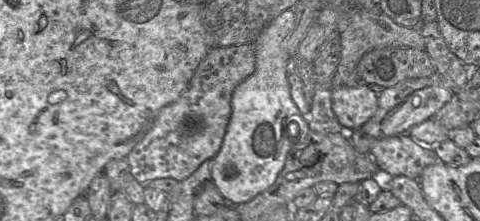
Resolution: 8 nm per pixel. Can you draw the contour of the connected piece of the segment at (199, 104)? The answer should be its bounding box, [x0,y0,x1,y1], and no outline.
[127,44,255,184]

